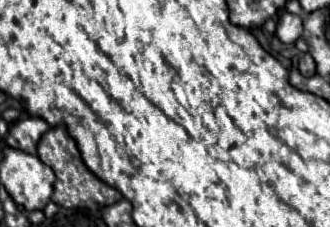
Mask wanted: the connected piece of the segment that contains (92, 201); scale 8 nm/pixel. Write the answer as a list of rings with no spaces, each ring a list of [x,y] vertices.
[[[59,124],[59,126],[53,126],[49,128],[39,144],[37,144],[37,154],[39,158],[49,166],[53,168],[55,176],[57,176],[57,182],[55,182],[55,192],[53,192],[53,202],[63,206],[63,208],[87,208],[87,210],[99,210],[99,208],[105,208],[109,204],[115,204],[119,202],[123,196],[119,190],[107,186],[105,182],[101,182],[91,170],[87,170],[87,166],[83,164],[81,160],[81,154],[77,150],[77,144],[75,140],[67,134],[65,126]]]

